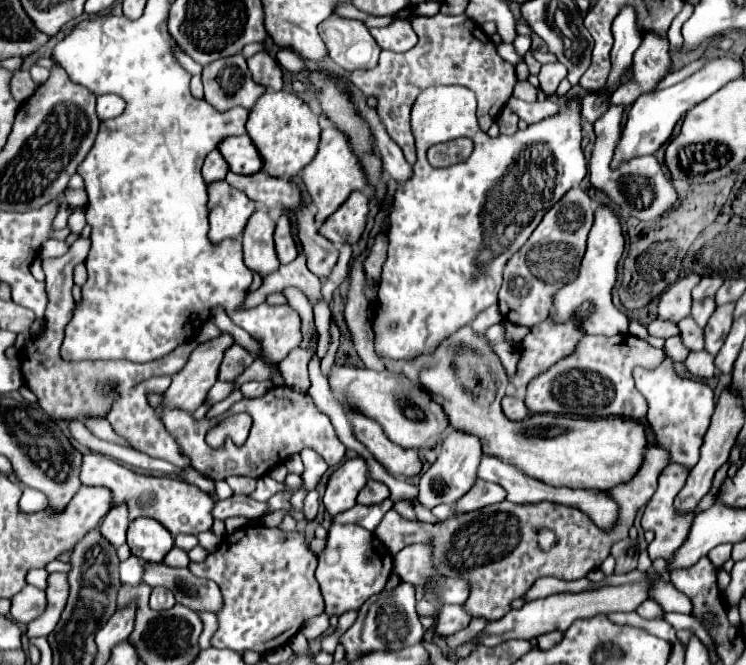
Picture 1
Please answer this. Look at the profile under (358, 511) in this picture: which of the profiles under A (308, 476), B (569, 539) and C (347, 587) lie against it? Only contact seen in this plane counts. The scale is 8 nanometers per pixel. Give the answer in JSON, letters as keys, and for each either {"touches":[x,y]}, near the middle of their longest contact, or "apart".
{"A":"apart","B":{"touches":[381,519]},"C":{"touches":[356,525]}}

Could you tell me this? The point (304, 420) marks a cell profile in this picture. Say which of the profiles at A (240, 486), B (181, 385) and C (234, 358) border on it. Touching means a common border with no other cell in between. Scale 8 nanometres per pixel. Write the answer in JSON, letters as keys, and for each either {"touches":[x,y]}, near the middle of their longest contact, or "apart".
{"A":{"touches":[241,476]},"B":{"touches":[179,408]},"C":"apart"}

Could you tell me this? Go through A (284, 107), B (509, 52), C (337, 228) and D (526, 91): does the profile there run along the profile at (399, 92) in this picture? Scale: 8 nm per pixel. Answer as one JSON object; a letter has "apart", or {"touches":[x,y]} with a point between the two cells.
{"A":"apart","B":{"touches":[503,57]},"C":"apart","D":{"touches":[513,87]}}

